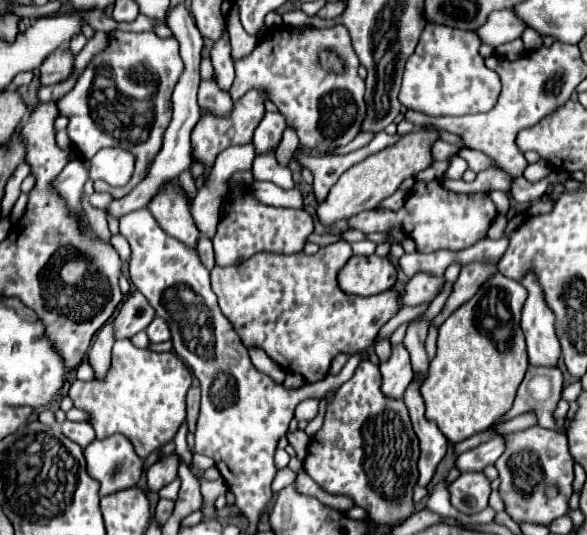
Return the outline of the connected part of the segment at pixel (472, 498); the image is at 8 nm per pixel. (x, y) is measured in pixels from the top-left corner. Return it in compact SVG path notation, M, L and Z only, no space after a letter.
M460 472L450 484L450 502L462 514L478 514L488 506L490 482L482 472Z

